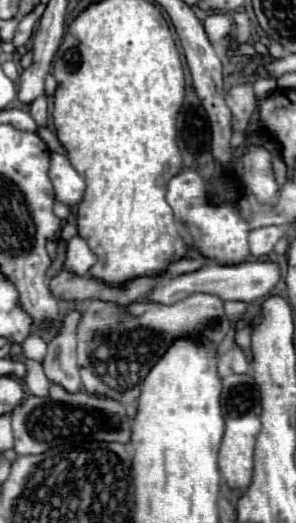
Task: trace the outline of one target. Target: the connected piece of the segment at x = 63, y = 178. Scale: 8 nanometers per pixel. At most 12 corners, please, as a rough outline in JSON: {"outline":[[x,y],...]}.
{"outline":[[52,152],[48,176],[56,200],[76,206],[86,182],[66,154]]}

